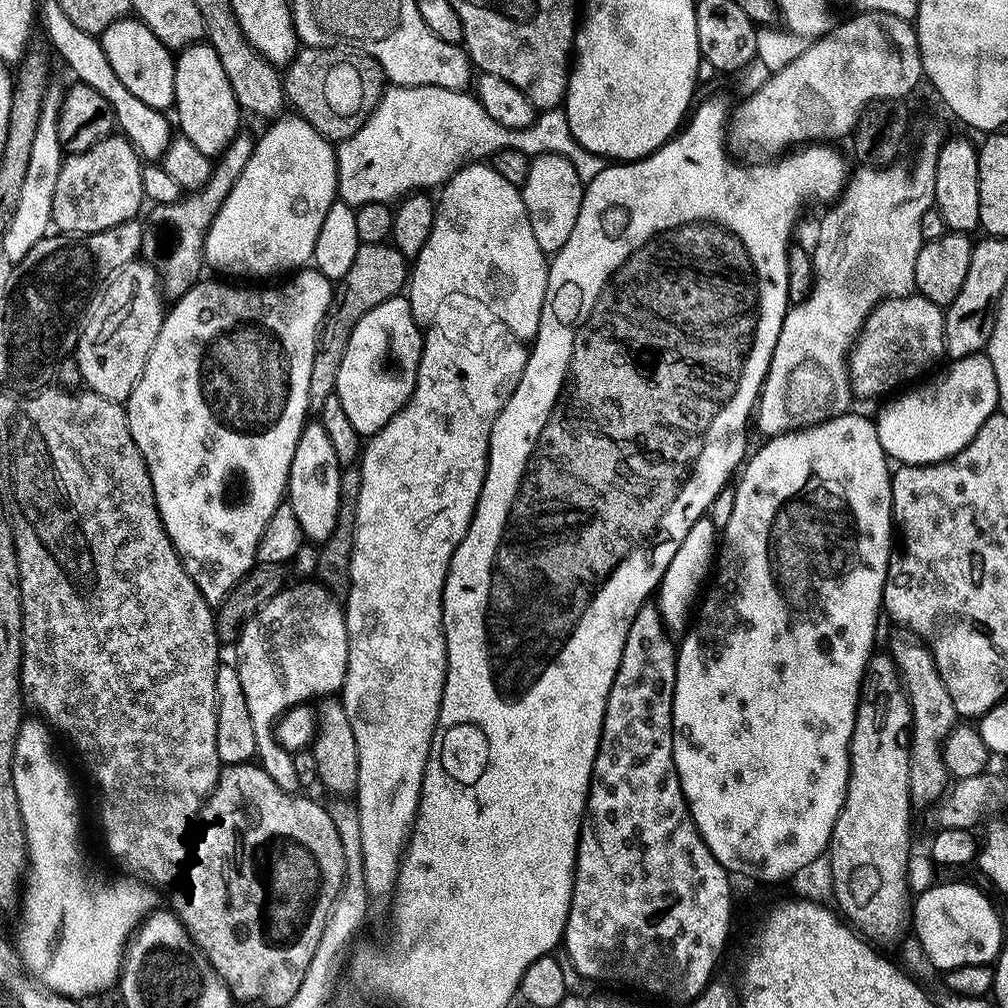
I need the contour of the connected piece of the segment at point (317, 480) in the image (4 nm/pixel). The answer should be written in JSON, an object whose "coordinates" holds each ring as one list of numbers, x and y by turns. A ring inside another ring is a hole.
{"coordinates":[[309,419,298,438,298,446,294,446,294,458,290,462,286,489,288,503,300,521,332,522,339,517,340,471,342,465,338,454,334,454,334,445,330,443,330,434,326,434,326,426,319,419]]}

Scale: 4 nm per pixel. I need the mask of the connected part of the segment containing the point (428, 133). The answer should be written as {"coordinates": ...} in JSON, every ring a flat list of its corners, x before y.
{"coordinates":[[391,85,380,97,379,104,369,111,364,124,350,138,341,141,336,151,337,195,353,208,369,203,391,203,400,190,426,190,428,186,443,185,448,177,468,157,490,158,502,150,516,150,525,157,543,156,553,151,552,122,548,118,535,117,528,127,510,128,494,122,473,95,464,96,461,91,444,87,402,87]]}

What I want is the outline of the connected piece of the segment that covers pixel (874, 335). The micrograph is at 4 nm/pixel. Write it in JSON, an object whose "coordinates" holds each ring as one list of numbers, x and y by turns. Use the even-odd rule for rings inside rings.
{"coordinates":[[919,294,883,300,866,318,848,353,848,381,853,397,857,401,876,400,895,393,899,384,927,377,931,368,945,359,944,313,943,307]]}

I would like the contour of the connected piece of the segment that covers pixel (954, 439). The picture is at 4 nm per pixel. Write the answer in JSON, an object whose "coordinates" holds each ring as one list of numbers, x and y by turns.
{"coordinates":[[975,352,961,360,953,360,947,366,949,368,941,376,933,375,909,387,905,396,892,398,897,400,889,399,880,417,875,417,876,433,884,447,885,456,900,464,937,464,940,460,948,460,961,452,974,438,974,434,978,434,978,426,982,426,982,422,986,422,986,418,997,411,1000,403,998,378,994,378,994,366,987,354]]}

